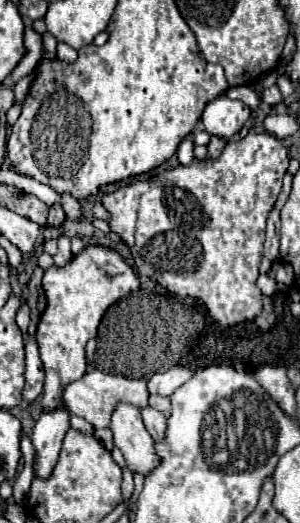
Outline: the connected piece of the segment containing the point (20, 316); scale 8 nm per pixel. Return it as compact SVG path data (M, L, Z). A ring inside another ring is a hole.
M22 302L22 304L20 304L20 310L18 310L18 314L16 314L16 324L18 324L20 330L24 332L24 336L26 336L28 322L30 322L30 308L28 308L26 302Z

